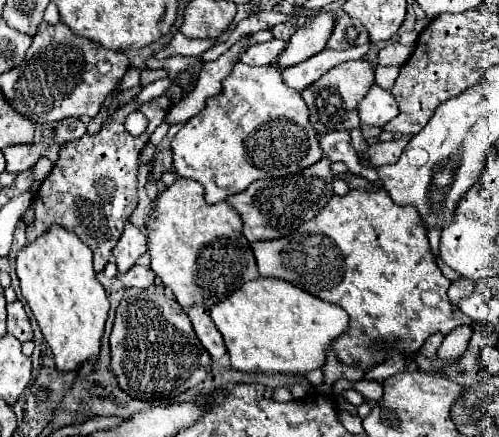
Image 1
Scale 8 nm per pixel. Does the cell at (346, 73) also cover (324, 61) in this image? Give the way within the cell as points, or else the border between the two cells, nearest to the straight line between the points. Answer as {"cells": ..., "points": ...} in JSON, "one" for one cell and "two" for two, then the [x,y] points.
{"cells":"two","points":[[301,93],[309,88],[309,86],[312,86],[319,78],[322,78],[329,70],[335,68],[335,66],[363,57]]}

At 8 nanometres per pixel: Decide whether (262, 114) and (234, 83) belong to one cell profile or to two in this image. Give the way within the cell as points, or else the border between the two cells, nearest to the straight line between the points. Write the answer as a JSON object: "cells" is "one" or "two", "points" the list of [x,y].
{"cells":"one","points":[[262,112]]}

